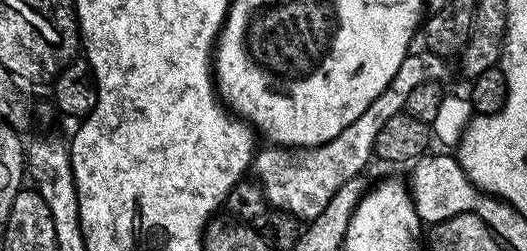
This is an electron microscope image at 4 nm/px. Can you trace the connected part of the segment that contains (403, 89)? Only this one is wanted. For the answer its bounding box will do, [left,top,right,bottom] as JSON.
[252,49,447,221]

